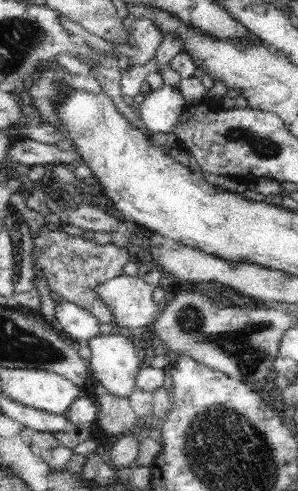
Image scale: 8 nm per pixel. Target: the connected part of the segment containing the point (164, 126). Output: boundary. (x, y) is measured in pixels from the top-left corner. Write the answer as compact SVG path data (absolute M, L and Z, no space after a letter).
M164 83L162 87L152 90L145 101L134 106L140 114L140 126L149 135L169 134L180 121L187 102L177 87Z

